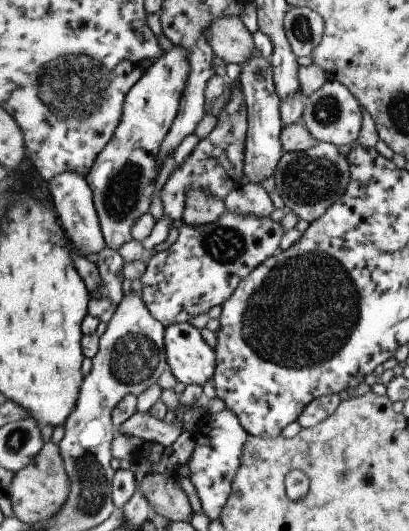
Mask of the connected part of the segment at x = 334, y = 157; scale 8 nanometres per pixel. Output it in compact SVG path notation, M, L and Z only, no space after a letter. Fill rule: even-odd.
M318 142L310 150L284 154L276 169L276 190L283 204L294 211L299 220L312 223L324 216L328 208L338 202L348 188L351 174L348 157L332 143Z

